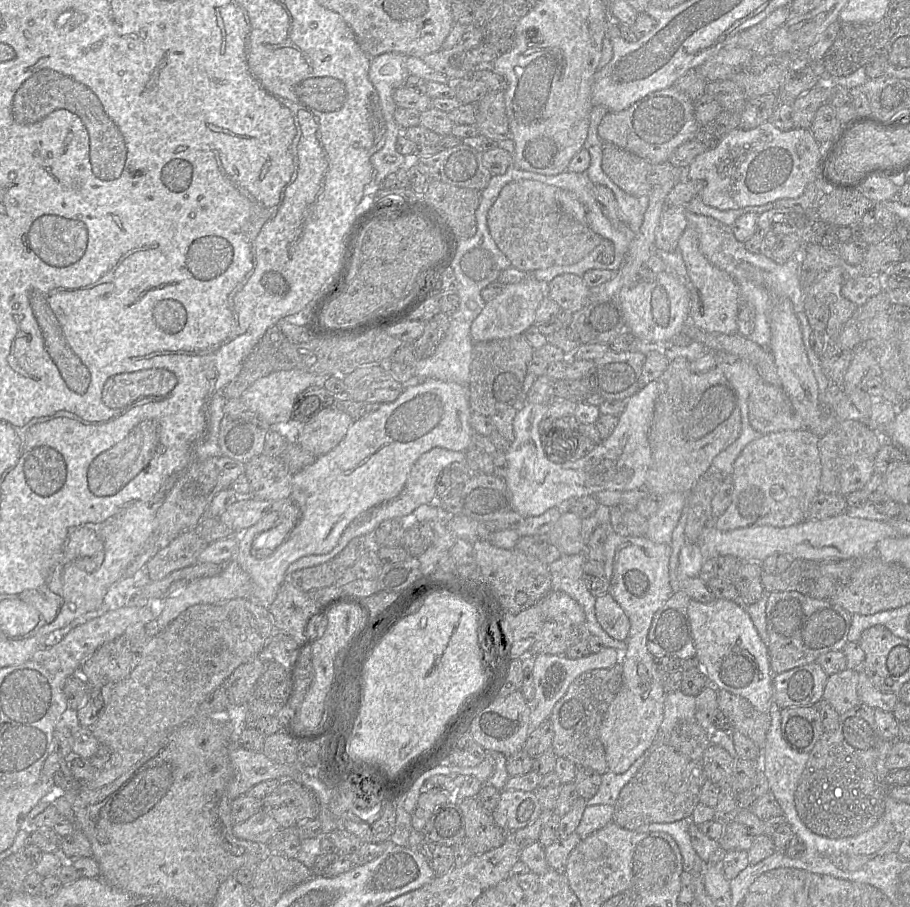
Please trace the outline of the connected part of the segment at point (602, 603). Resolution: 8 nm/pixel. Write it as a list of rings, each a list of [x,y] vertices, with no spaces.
[[[609,593],[596,596],[595,614],[599,624],[609,636],[626,641],[630,630],[629,618]]]

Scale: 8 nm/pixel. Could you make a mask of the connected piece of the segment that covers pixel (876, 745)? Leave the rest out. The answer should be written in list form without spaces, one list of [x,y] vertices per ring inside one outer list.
[[[859,703],[839,717],[836,730],[824,732],[809,753],[795,790],[795,808],[814,834],[830,839],[861,834],[882,818],[888,797],[886,759],[891,743],[881,737],[874,709]]]

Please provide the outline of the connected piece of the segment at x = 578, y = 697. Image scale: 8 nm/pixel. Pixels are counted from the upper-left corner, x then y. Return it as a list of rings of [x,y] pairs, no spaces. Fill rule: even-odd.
[[[621,661],[609,668],[593,669],[576,677],[565,695],[554,705],[549,717],[554,737],[551,751],[577,767],[588,767],[599,773],[608,771],[606,754],[600,739],[599,729],[605,712],[622,684]]]

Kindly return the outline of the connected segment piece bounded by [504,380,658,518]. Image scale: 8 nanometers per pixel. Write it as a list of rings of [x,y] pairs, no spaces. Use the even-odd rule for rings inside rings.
[[[651,381],[630,397],[613,433],[585,457],[564,464],[550,461],[544,453],[539,422],[548,404],[527,403],[513,420],[514,440],[506,452],[507,473],[504,477],[511,495],[511,508],[523,518],[539,516],[553,507],[563,507],[575,498],[603,490],[626,492],[644,486],[651,462],[648,432],[658,396],[658,381]]]

